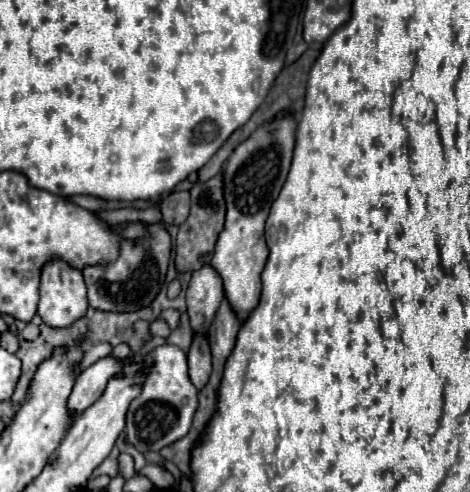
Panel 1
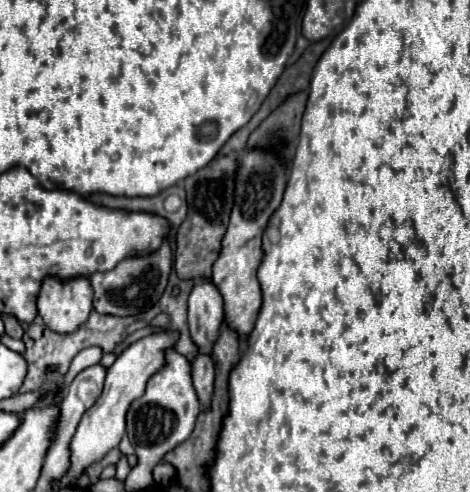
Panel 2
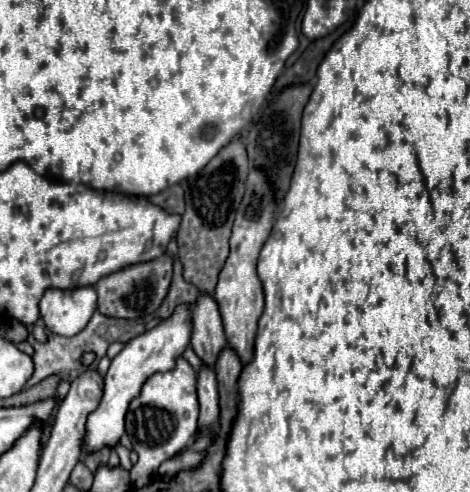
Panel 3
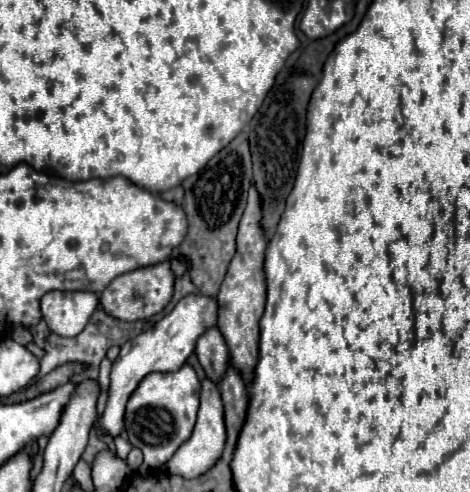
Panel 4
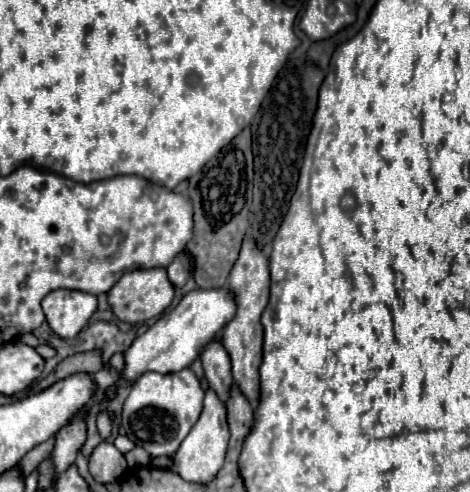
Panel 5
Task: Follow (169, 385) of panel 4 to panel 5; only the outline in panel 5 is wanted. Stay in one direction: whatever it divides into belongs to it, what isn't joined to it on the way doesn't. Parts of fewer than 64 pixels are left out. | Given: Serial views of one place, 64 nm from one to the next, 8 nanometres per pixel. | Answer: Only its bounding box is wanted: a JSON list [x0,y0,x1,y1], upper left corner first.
[122,368,204,458]

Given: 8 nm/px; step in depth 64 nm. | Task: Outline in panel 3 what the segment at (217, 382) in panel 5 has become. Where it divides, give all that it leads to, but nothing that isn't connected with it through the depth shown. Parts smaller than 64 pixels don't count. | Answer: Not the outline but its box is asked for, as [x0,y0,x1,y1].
[192,294,226,370]

